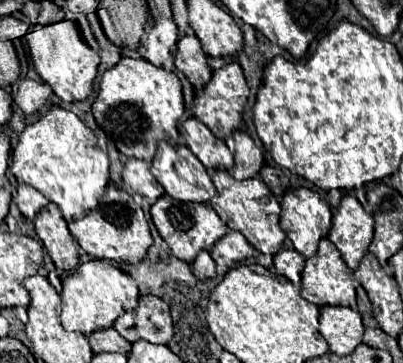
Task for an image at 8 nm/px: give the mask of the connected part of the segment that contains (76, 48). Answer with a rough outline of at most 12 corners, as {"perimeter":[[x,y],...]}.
{"perimeter":[[73,21],[25,37],[37,75],[65,103],[91,95],[99,53]]}

